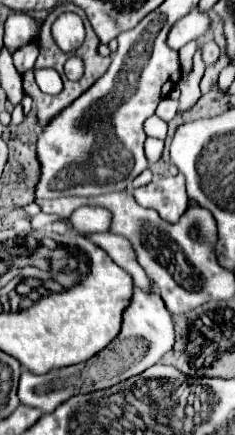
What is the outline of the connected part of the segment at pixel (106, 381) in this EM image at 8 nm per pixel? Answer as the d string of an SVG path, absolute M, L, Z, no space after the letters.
M136 287L132 297L134 299L132 299L130 307L124 311L120 335L110 345L106 345L98 355L94 355L92 359L78 363L78 365L48 371L46 375L34 375L30 371L22 371L20 387L18 387L20 403L38 407L44 413L50 413L76 393L90 393L90 391L112 387L114 383L120 383L134 375L140 375L142 371L146 371L148 367L158 363L160 357L166 351L170 351L170 347L174 345L172 317L166 311L166 305L162 303L162 297L158 295L158 291L144 293L142 289Z

